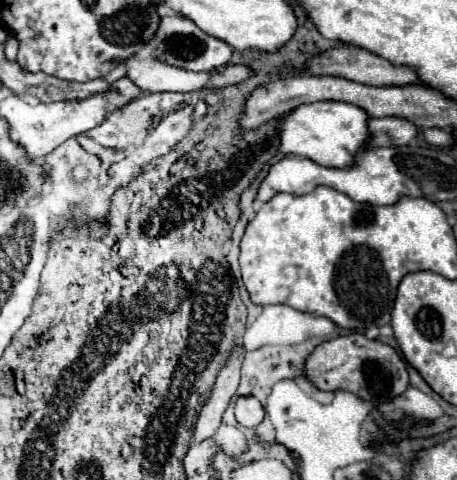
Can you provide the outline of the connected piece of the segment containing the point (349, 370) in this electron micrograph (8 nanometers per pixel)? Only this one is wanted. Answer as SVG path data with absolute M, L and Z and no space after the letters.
M358 332L322 342L306 362L306 376L320 390L348 390L372 406L388 402L408 388L406 364L398 352L392 346L378 340L368 340Z

